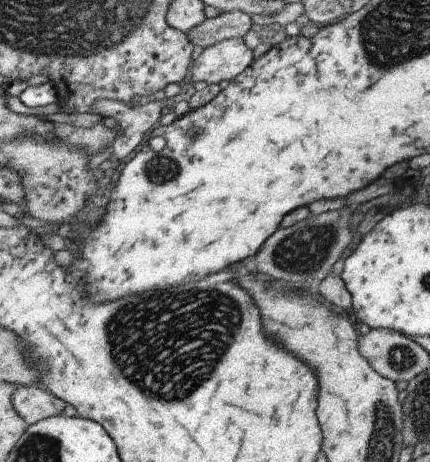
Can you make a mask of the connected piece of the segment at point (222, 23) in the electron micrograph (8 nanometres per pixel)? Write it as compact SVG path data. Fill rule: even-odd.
M238 10L220 12L215 17L205 17L202 23L186 34L186 37L198 51L223 39L243 38L251 23L246 12Z

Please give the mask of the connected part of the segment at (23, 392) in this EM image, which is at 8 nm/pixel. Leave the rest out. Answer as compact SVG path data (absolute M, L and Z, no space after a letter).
M19 385L10 399L16 413L30 425L45 417L60 414L66 405L40 385Z

